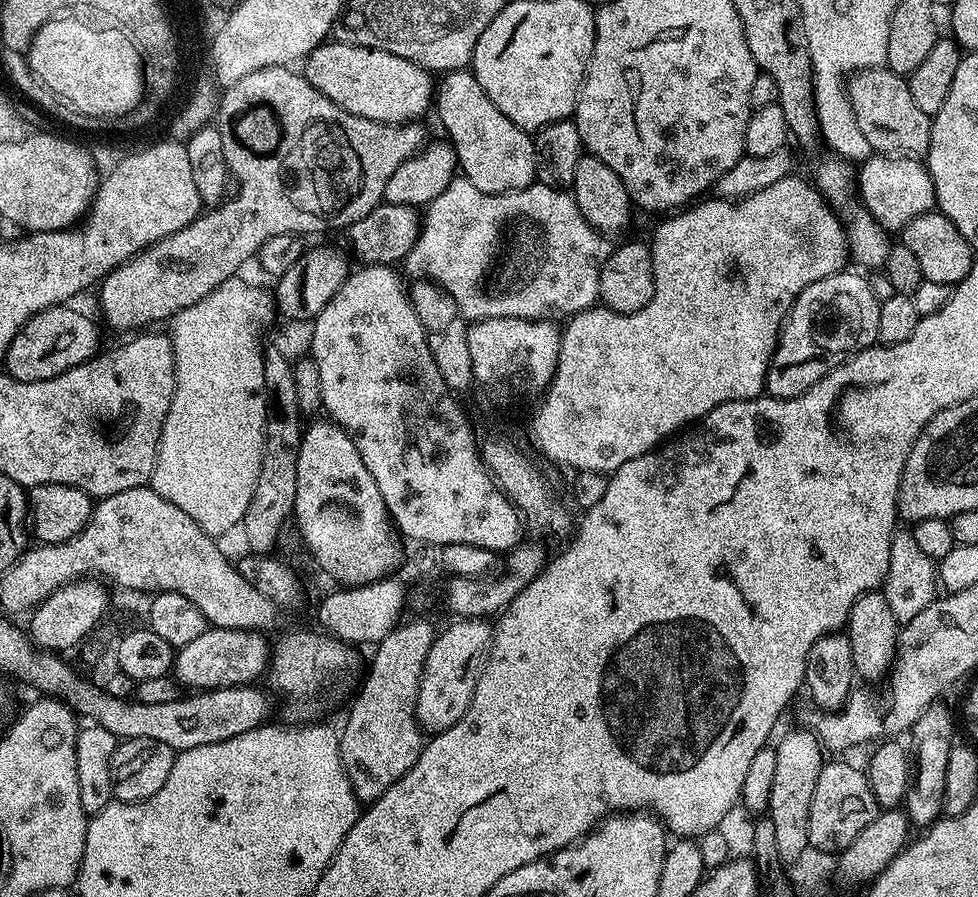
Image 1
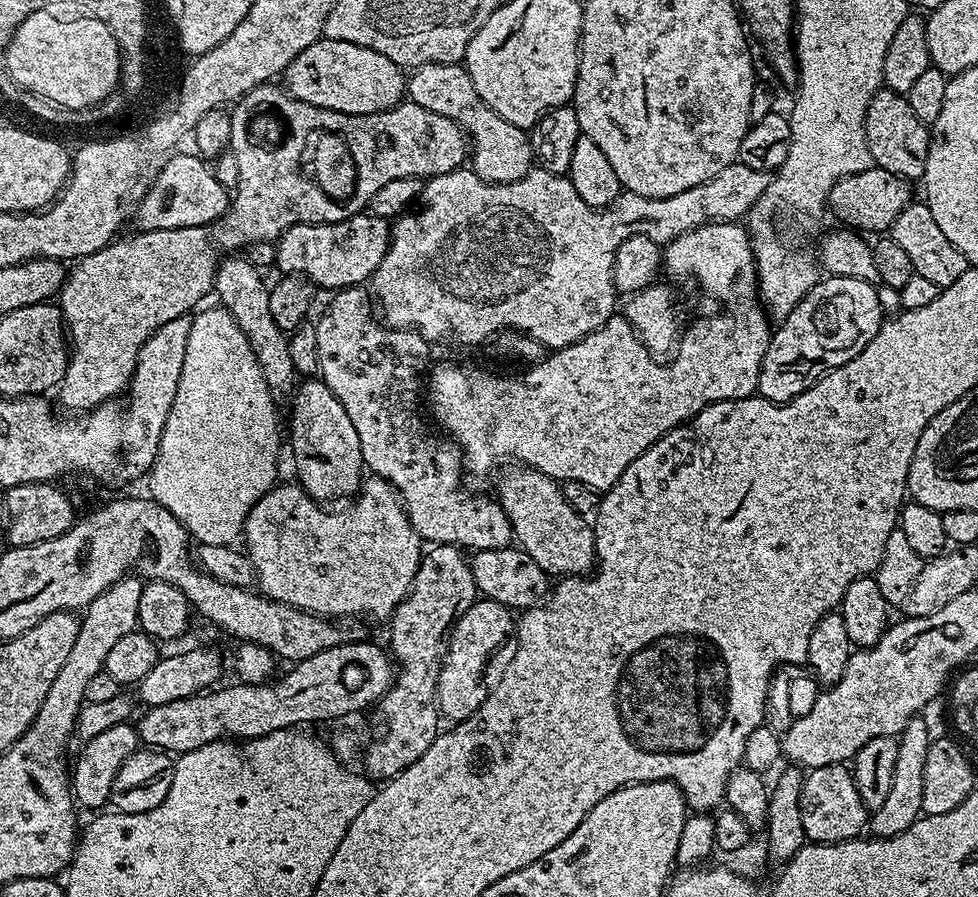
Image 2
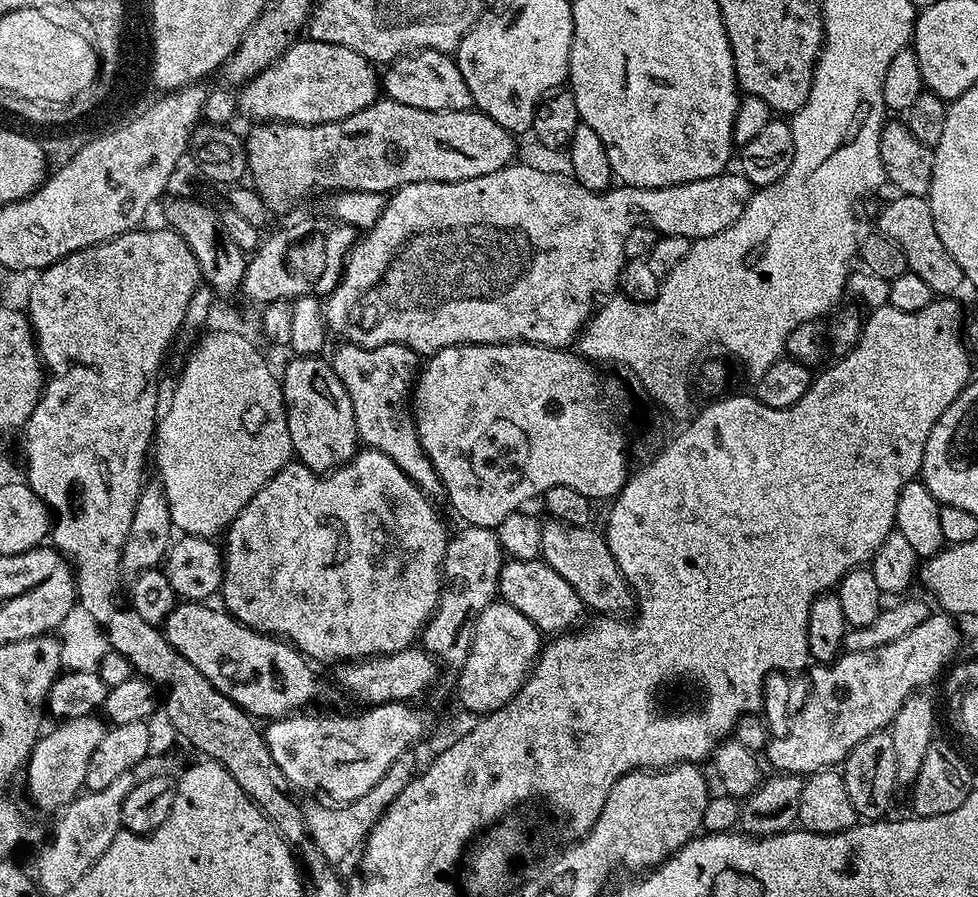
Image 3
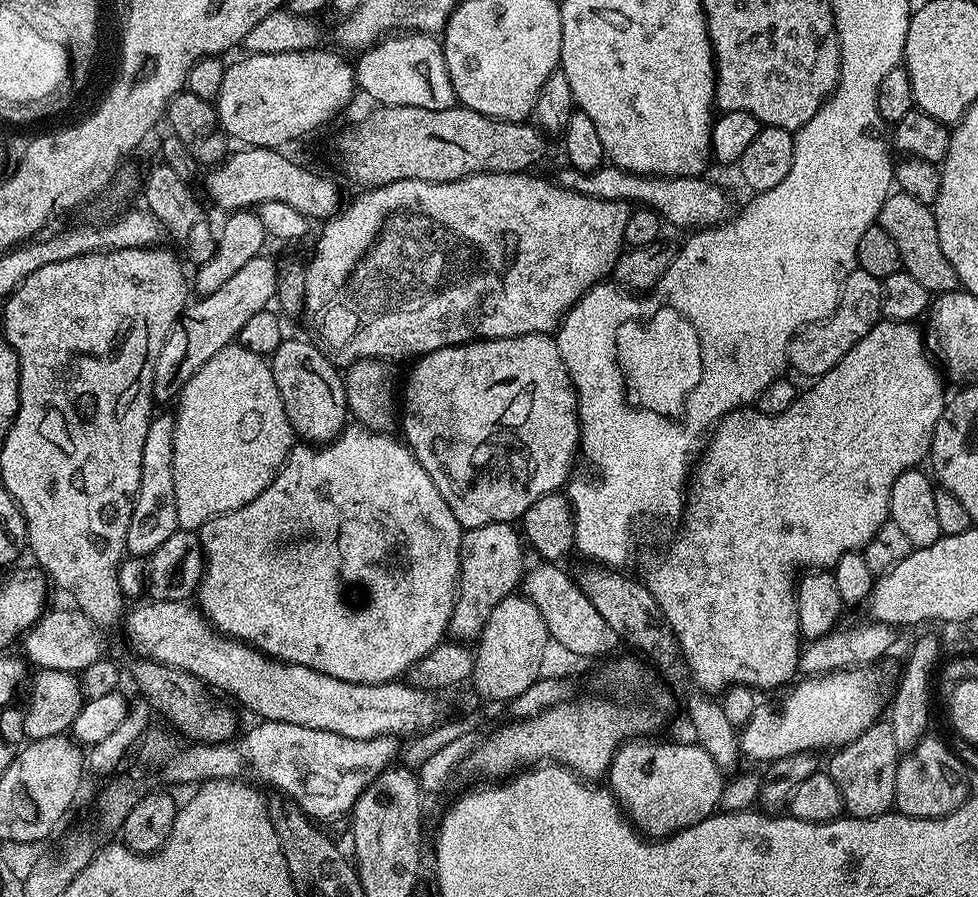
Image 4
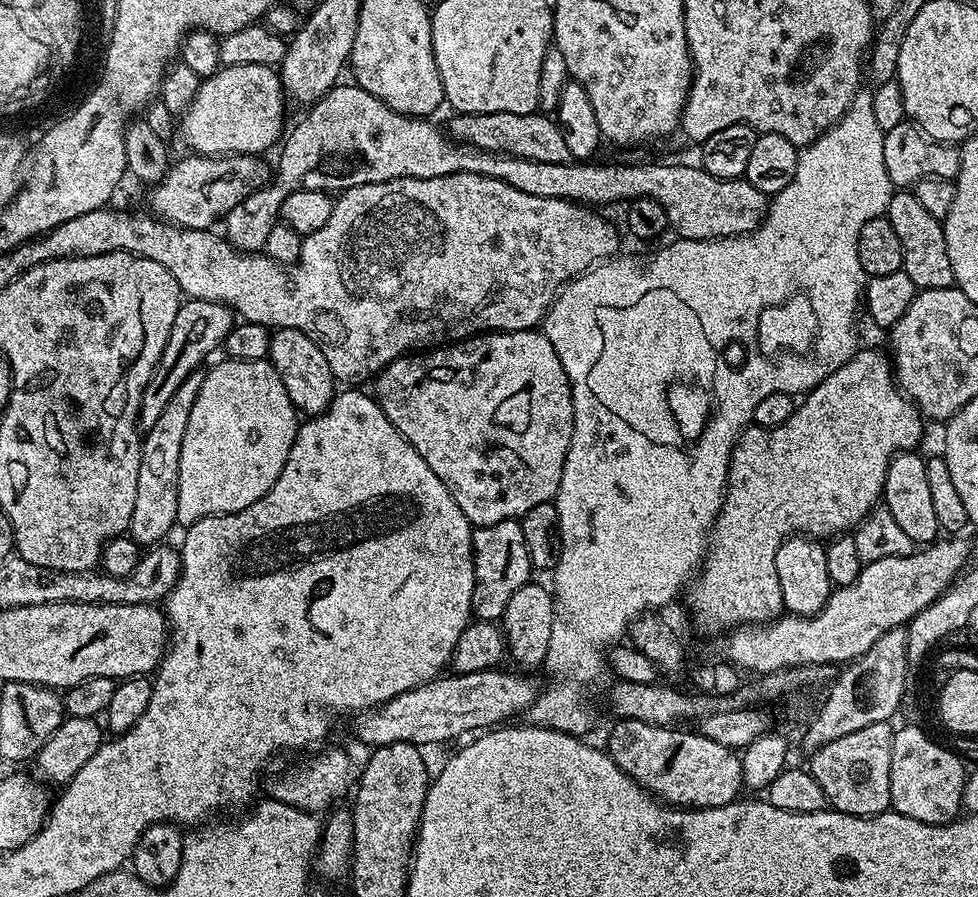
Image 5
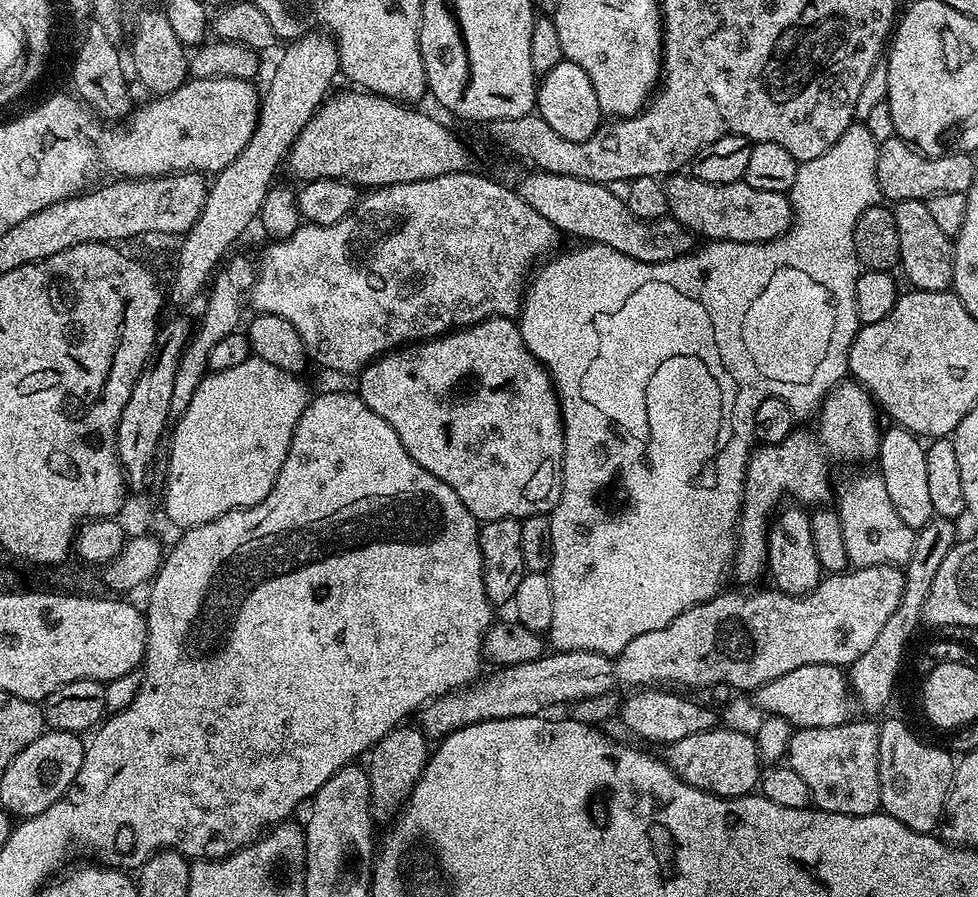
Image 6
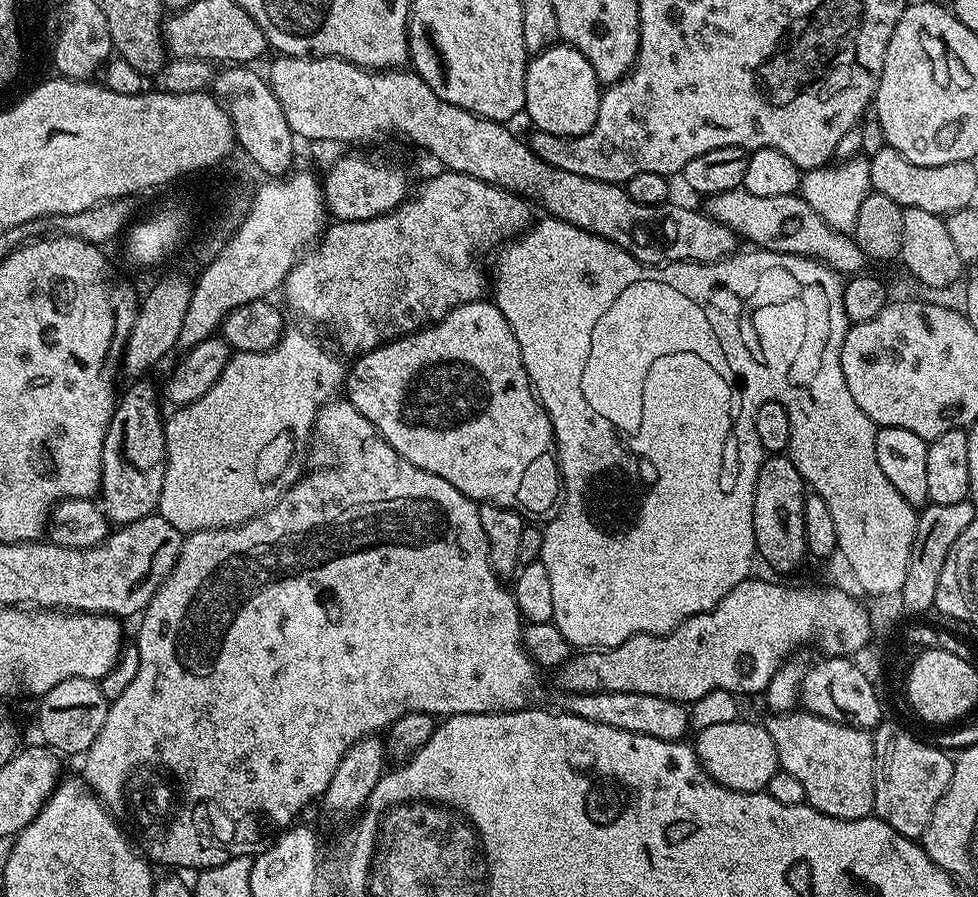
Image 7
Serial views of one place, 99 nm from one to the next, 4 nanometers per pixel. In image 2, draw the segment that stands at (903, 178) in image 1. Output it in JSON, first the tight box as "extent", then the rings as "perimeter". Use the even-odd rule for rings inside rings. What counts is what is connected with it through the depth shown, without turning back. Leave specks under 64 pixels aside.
{"extent":[827,166,913,234],"perimeter":[[[873,166],[854,172],[851,176],[843,176],[830,190],[827,203],[831,211],[832,208],[836,211],[836,216],[840,219],[837,221],[843,222],[847,227],[864,234],[884,234],[891,229],[894,218],[898,218],[898,214],[902,214],[902,210],[913,199],[912,188],[913,185],[901,176]]]}

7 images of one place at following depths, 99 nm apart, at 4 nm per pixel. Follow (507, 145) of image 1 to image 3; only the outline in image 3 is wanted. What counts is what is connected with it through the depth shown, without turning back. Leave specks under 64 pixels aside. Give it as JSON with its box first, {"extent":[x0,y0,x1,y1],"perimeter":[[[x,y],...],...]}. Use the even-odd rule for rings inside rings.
{"extent":[382,52,473,112],"perimeter":[[[410,52],[392,61],[382,72],[382,92],[387,99],[402,102],[406,106],[418,106],[418,110],[449,112],[469,111],[473,107],[470,86],[458,70],[455,59],[447,52]]]}

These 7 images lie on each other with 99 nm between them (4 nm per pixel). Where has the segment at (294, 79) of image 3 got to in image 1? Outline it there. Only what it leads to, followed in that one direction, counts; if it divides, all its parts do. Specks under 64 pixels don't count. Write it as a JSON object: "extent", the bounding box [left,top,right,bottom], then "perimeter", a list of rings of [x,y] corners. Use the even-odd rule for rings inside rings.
{"extent":[302,42,434,124],"perimeter":[[[325,42],[319,44],[303,61],[302,74],[330,102],[334,102],[342,110],[355,116],[370,118],[383,124],[406,124],[421,119],[424,111],[434,104],[434,76],[428,69],[410,62],[406,58],[398,58],[398,54],[390,54],[386,50],[374,50],[366,46]]]}

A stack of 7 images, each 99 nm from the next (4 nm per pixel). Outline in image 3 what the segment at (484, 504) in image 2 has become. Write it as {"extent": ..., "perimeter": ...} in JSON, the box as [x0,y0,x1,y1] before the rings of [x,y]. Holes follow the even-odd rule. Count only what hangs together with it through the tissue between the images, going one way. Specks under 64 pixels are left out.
{"extent":[330,342,442,494],"perimeter":[[[347,342],[339,345],[330,363],[342,386],[346,386],[346,394],[350,394],[350,406],[354,406],[354,422],[356,423],[356,435],[367,447],[386,454],[386,458],[393,460],[397,466],[419,486],[423,492],[429,494],[439,493],[442,485],[426,450],[422,450],[422,442],[418,438],[416,420],[412,417],[410,397],[414,391],[414,381],[418,375],[417,353],[411,352],[401,344],[387,344],[377,348],[363,348],[357,344]]]}

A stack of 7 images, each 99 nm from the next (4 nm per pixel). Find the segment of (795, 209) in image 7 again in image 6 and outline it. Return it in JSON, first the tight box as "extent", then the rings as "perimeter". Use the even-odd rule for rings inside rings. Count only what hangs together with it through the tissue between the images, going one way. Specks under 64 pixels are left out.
{"extent":[664,174,792,244],"perimeter":[[[691,174],[667,177],[664,189],[668,195],[670,215],[697,237],[705,236],[703,239],[708,242],[729,240],[743,244],[765,244],[779,240],[792,227],[792,201],[782,192],[754,190],[754,186],[743,182],[702,182]]]}

